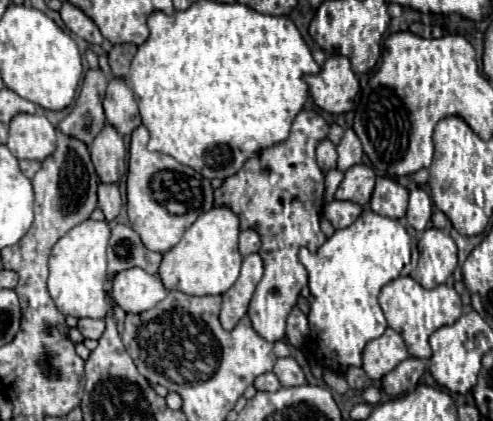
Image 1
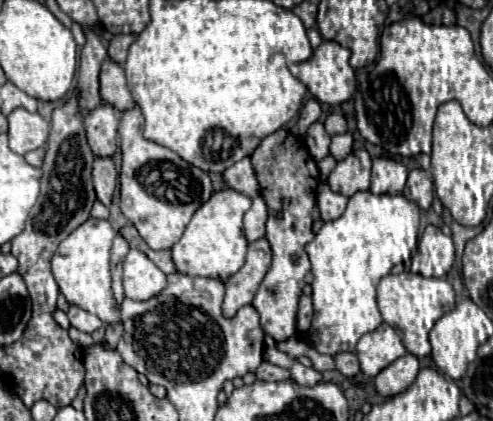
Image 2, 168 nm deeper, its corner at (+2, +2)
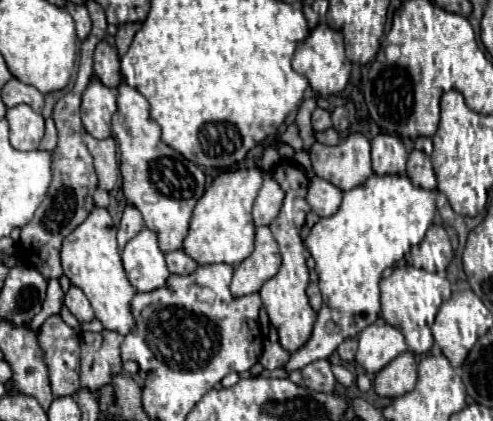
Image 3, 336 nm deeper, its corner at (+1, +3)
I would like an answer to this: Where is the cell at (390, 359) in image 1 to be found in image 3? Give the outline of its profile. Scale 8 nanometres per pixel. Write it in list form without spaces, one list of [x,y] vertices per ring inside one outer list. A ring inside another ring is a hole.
[[[379,317],[373,325],[369,325],[359,333],[359,349],[357,349],[355,361],[369,375],[375,375],[389,361],[393,361],[397,355],[405,351],[407,351],[407,345],[405,345],[403,333]]]

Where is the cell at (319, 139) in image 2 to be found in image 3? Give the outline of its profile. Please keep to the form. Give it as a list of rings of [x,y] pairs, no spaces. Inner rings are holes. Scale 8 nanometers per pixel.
[[[315,109],[313,115],[311,115],[311,123],[313,123],[313,131],[327,131],[331,127],[331,117],[329,117],[329,111],[325,109]]]

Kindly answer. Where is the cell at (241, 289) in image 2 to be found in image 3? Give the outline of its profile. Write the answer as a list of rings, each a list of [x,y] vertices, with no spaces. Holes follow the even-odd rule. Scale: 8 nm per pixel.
[[[259,227],[255,233],[255,251],[235,267],[231,281],[233,297],[245,297],[257,293],[261,285],[271,279],[281,267],[281,255],[277,241],[273,239],[269,227]]]

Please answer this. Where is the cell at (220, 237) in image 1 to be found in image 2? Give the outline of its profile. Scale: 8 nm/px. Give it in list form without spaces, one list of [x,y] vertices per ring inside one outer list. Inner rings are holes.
[[[232,188],[214,192],[212,198],[204,202],[200,210],[196,210],[182,238],[172,246],[172,258],[178,272],[188,276],[208,276],[208,278],[220,278],[220,280],[226,280],[232,274],[236,274],[246,260],[248,242],[242,230],[242,216],[250,208],[250,204],[252,200],[248,196]]]

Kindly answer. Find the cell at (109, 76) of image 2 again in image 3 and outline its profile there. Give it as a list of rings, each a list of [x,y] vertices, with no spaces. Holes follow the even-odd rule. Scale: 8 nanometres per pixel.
[[[101,41],[95,49],[93,55],[95,61],[95,77],[111,89],[117,89],[123,81],[121,77],[121,63],[119,63],[119,55],[117,49],[111,47],[107,41]]]

